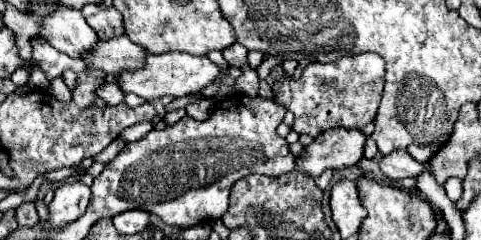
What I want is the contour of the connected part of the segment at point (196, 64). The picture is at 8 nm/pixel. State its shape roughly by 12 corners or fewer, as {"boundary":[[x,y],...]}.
{"boundary":[[171,51],[123,69],[123,93],[147,101],[211,85],[219,67]]}

